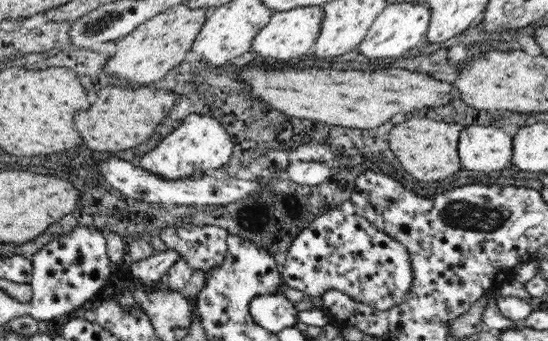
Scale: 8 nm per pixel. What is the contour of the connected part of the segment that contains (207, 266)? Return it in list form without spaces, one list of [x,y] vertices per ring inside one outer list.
[[[205,226],[190,229],[175,229],[173,227],[173,229],[167,229],[167,231],[159,233],[159,237],[163,242],[170,249],[177,252],[178,259],[182,259],[192,269],[192,273],[202,271],[205,274],[213,271],[215,267],[223,265],[223,261],[225,261],[227,255],[229,236],[229,233],[223,230],[223,228]]]

